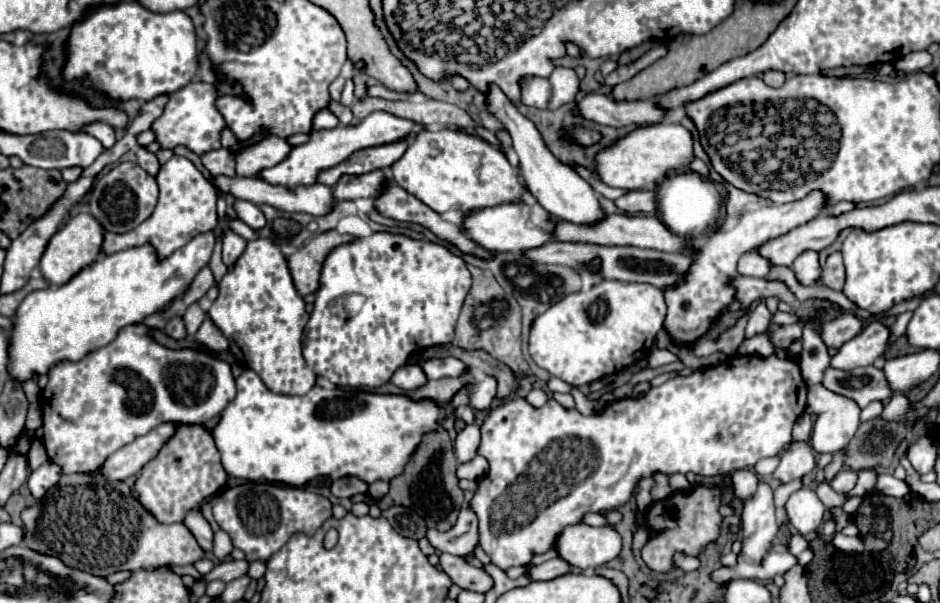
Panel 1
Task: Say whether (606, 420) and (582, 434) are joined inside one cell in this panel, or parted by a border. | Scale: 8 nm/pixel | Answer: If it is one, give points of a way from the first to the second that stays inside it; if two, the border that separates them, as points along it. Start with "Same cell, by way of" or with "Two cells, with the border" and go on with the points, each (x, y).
Same cell, by way of (594, 428)

